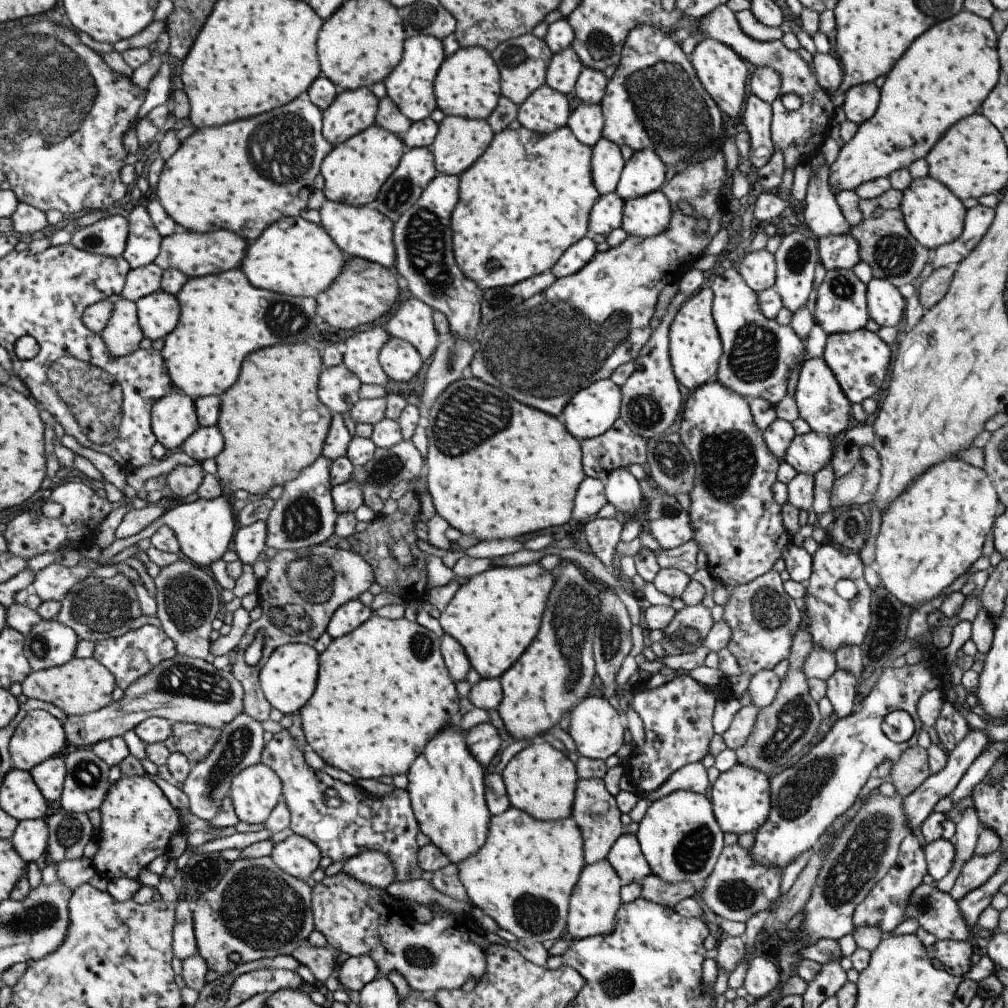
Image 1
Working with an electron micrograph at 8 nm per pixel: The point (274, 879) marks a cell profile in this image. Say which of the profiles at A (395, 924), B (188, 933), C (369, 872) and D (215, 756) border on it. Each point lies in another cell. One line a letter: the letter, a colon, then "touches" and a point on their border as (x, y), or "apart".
A: touches (311, 909)
B: touches (194, 930)
C: apart
D: apart

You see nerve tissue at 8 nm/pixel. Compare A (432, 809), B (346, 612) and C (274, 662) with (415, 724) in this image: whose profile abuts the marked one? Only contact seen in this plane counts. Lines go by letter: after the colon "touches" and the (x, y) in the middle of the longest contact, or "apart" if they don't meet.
A: touches (424, 746)
B: touches (352, 629)
C: touches (315, 682)

